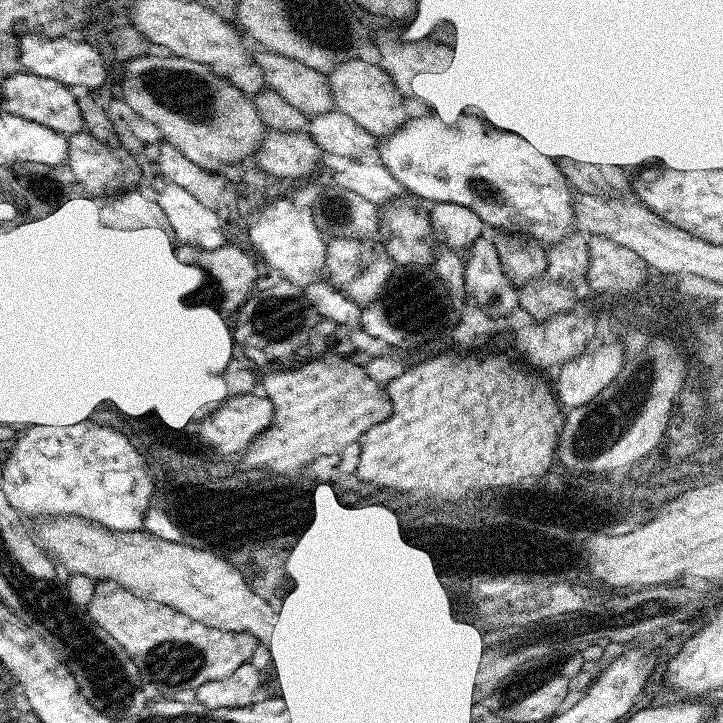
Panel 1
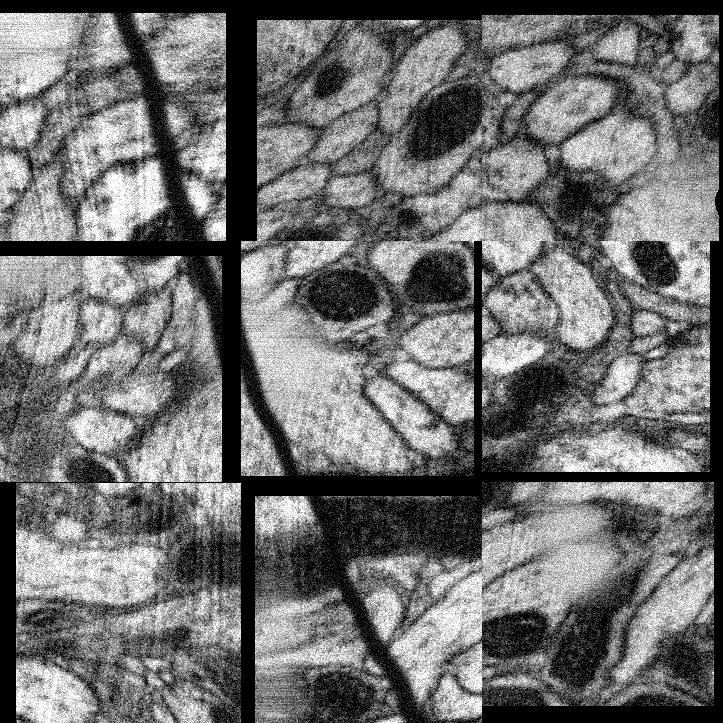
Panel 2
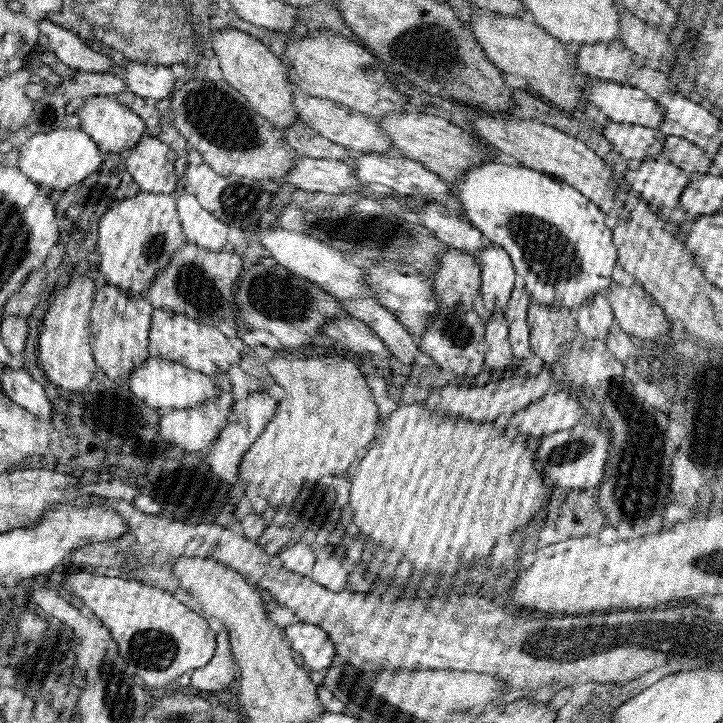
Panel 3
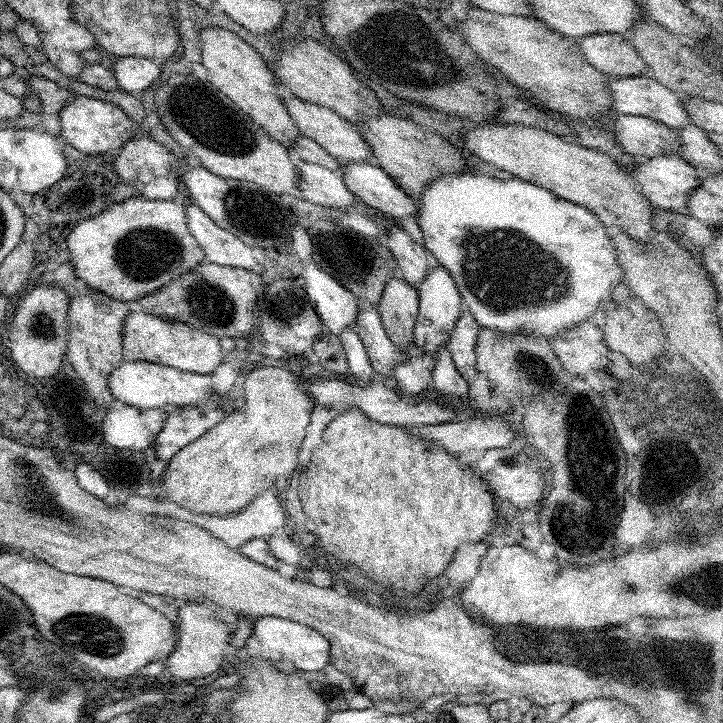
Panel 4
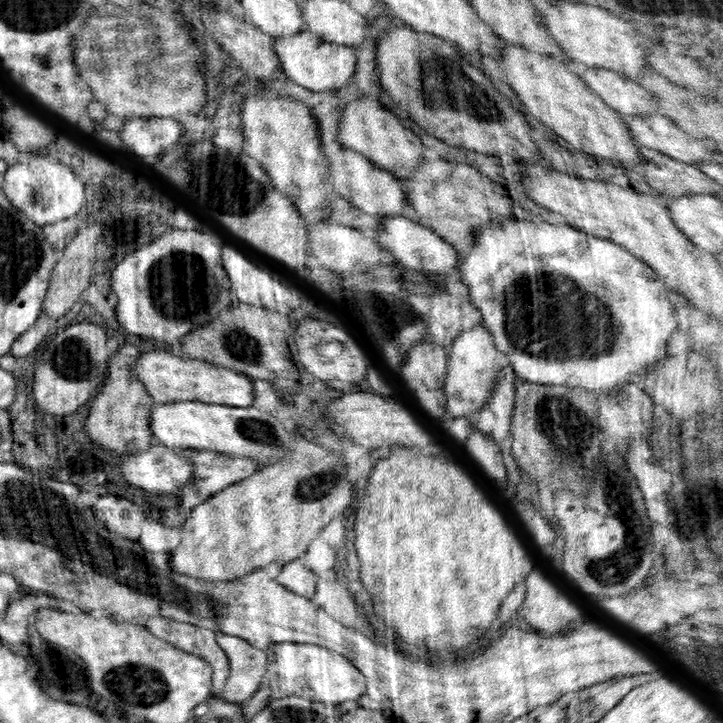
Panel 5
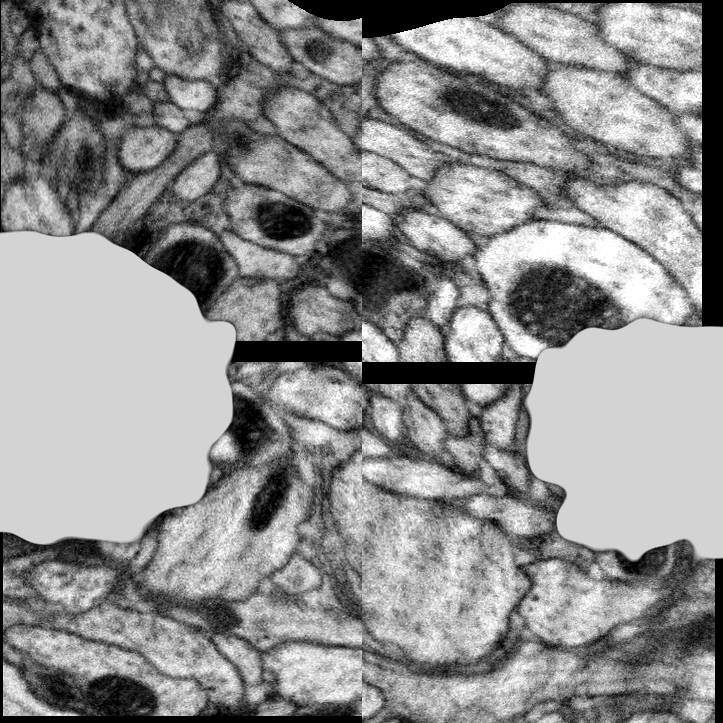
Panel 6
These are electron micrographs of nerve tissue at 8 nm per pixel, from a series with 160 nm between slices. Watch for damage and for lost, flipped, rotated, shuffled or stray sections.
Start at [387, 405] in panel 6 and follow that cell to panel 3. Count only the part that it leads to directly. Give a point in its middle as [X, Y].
[401, 345]

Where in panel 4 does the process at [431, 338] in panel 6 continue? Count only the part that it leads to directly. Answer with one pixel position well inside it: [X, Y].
[397, 308]

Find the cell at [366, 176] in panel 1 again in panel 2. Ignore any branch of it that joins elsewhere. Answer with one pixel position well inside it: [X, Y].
[221, 226]

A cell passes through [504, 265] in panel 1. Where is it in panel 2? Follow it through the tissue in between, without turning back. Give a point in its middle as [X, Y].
[150, 317]

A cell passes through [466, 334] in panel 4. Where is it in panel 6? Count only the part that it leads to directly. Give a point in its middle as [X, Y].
[498, 422]

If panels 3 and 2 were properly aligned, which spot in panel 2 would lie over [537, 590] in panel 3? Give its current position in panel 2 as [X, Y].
[176, 584]

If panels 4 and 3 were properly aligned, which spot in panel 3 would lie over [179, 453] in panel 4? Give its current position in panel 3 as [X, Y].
[239, 461]

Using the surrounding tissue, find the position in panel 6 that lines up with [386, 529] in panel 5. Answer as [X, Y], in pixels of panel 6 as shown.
[365, 544]

